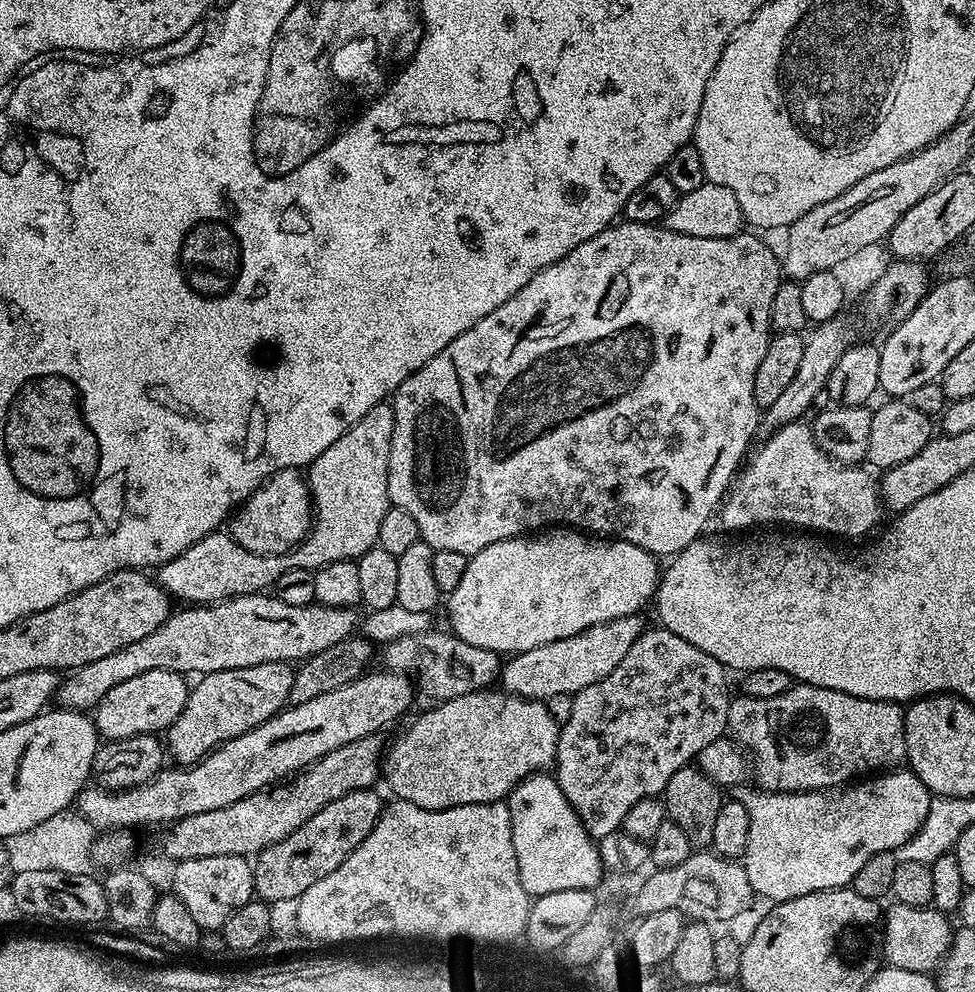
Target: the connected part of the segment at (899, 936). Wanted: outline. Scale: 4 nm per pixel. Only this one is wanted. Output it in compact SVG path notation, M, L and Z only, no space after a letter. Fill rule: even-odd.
M893 903L891 907L889 912L887 909L882 920L882 932L884 928L883 963L890 968L931 973L943 961L944 955L948 953L948 948L952 944L954 927L952 928L951 922L948 921L951 919L931 906L919 908Z

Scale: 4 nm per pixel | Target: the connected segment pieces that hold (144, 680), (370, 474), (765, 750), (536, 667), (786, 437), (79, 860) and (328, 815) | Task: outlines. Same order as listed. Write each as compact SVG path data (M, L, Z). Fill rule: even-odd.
M146 670L146 674L114 686L94 708L97 733L105 741L163 733L182 714L188 701L190 684L184 680L187 679L178 672Z
M385 402L366 410L338 442L326 446L314 462L307 465L306 479L314 505L314 519L307 536L295 548L284 555L260 556L251 553L233 540L227 531L217 530L209 536L203 536L194 546L190 546L178 558L159 565L158 583L169 597L192 606L207 606L222 600L231 600L234 596L255 596L271 589L278 574L286 574L286 570L295 568L324 568L339 560L360 559L366 550L377 547L378 530L382 527L382 518L386 518L386 510L390 506L388 499L388 463L390 462L390 442L394 438L394 410L391 403Z
M799 682L793 683L786 694L778 694L778 698L750 698L743 694L737 697L728 706L728 732L741 749L750 753L754 761L754 780L756 776L760 783L757 785L765 792L817 792L819 788L839 788L865 774L896 770L905 763L904 708L891 700L867 700L854 694L842 694L842 690Z
M643 615L623 616L610 622L602 622L598 626L590 626L570 638L562 638L558 642L546 642L546 646L534 646L534 650L517 652L512 660L500 669L498 684L503 691L512 692L515 696L524 696L527 700L547 702L554 694L572 696L586 690L586 686L594 686L594 682L602 682L622 658L626 658L626 650L634 646L634 642L644 633L646 621Z
M804 422L783 424L760 449L747 457L726 499L718 509L718 520L728 528L756 528L759 524L789 524L792 530L832 536L864 536L880 520L882 499L877 477L855 464L841 464L818 446L811 427Z
M63 812L40 822L18 834L5 837L3 841L15 873L21 871L57 870L64 874L89 875L92 868L92 845L98 830L79 813Z
M359 788L318 810L314 818L310 818L294 834L282 838L282 842L274 842L266 850L262 850L252 864L256 896L269 905L283 900L299 900L300 896L314 882L326 878L357 848L374 830L382 811L380 796L372 788Z

